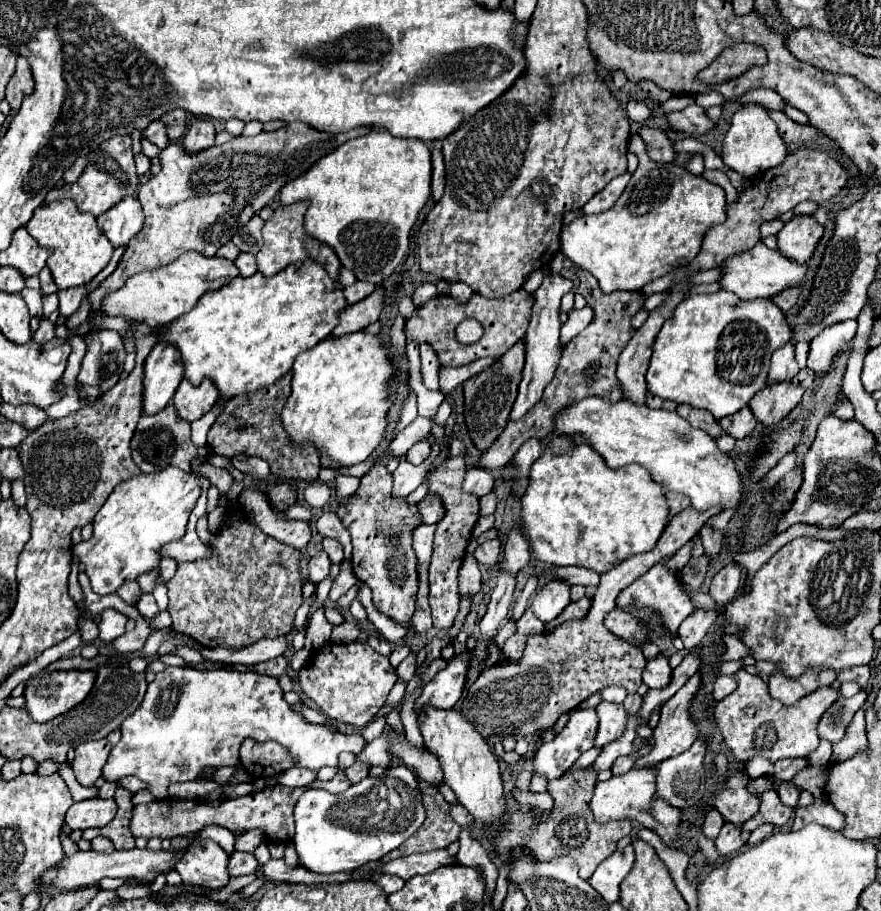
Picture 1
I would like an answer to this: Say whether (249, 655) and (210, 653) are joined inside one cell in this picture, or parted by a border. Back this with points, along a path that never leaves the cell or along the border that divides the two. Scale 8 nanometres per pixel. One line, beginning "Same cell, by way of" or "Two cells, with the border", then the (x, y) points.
Same cell, by way of (230, 659)

